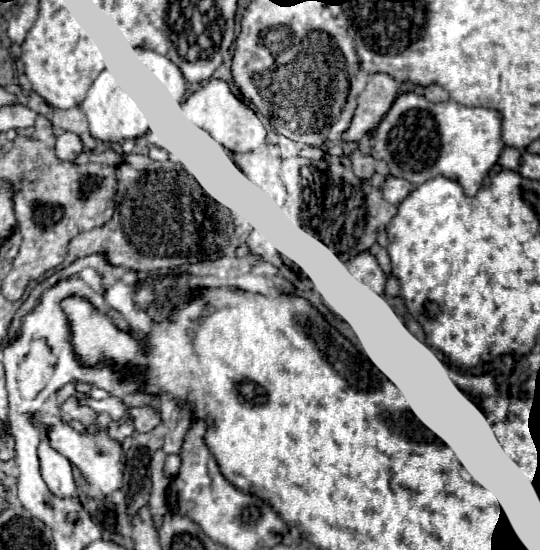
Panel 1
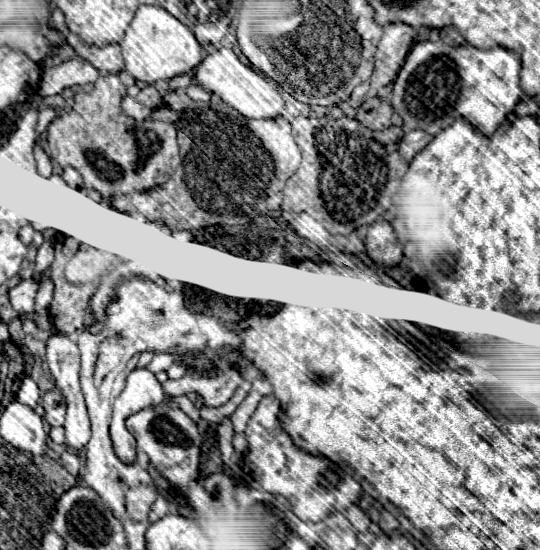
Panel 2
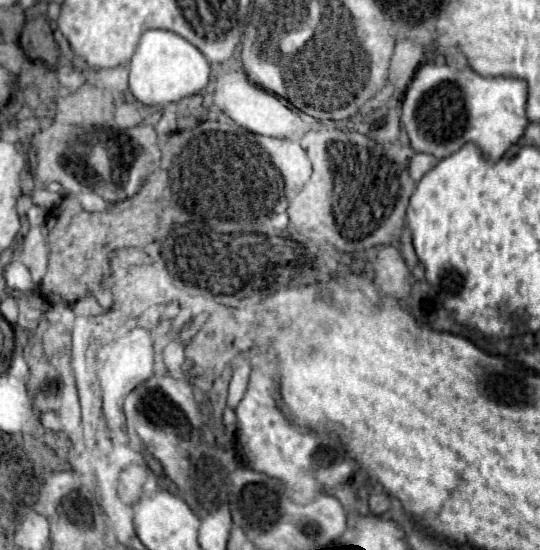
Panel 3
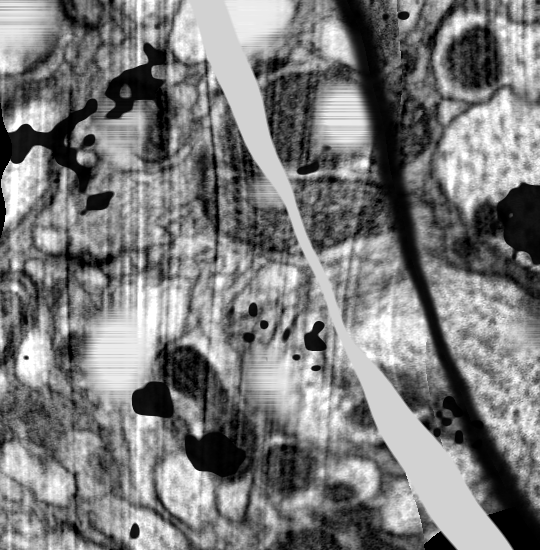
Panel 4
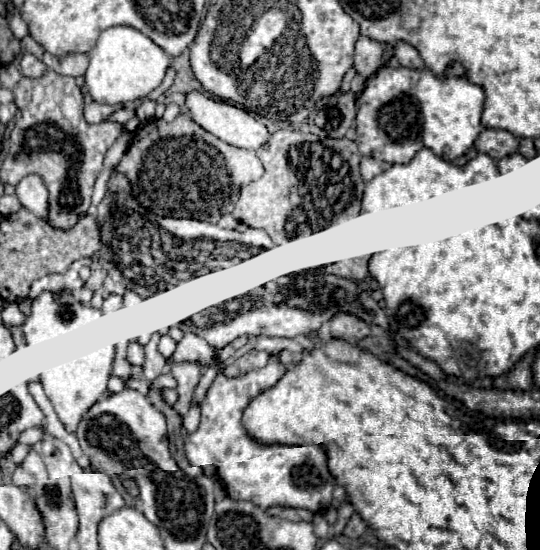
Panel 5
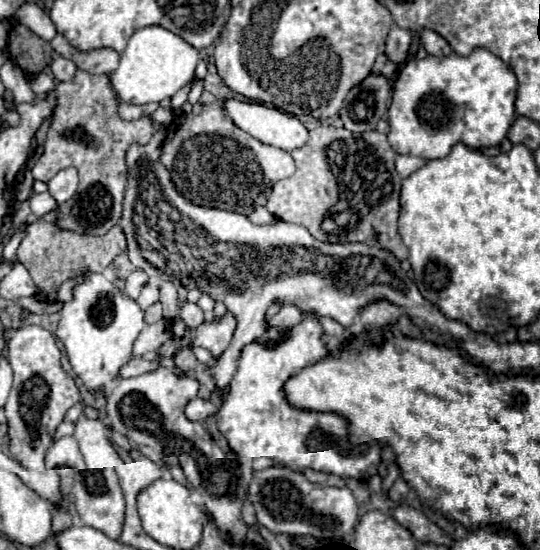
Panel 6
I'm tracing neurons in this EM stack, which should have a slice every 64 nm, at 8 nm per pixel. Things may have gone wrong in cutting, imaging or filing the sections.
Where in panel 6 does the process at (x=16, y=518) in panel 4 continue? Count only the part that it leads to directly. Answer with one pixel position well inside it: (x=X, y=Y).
(x=0, y=548)

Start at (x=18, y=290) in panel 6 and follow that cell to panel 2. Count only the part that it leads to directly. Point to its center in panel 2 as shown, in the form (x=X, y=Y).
(x=22, y=298)

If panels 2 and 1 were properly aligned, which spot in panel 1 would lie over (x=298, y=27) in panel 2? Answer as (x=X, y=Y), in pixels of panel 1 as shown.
(x=288, y=61)

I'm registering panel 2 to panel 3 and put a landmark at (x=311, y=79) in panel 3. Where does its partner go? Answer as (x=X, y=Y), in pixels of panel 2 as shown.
(x=301, y=64)

